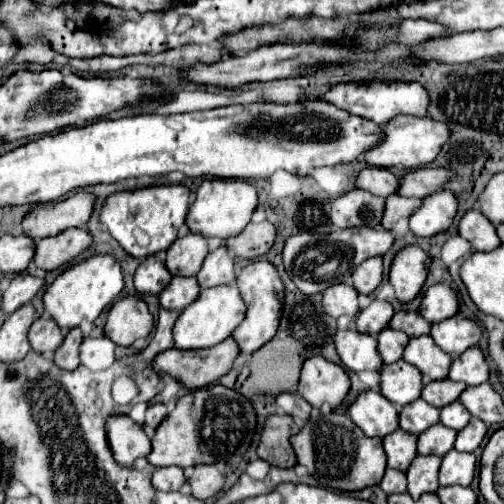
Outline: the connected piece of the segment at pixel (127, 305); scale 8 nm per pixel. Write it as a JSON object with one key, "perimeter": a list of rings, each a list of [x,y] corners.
{"perimeter":[[[127,296],[113,304],[105,322],[105,336],[117,346],[131,346],[137,338],[147,338],[155,320],[141,298]]]}

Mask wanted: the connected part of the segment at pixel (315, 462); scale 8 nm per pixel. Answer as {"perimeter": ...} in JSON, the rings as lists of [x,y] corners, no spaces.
{"perimeter":[[[339,412],[313,416],[305,424],[305,428],[297,436],[293,436],[291,442],[297,452],[299,464],[307,466],[309,472],[321,480],[323,486],[333,490],[353,492],[375,486],[381,482],[387,468],[383,440],[365,436],[365,432],[361,432],[361,428],[357,428],[349,416]]]}

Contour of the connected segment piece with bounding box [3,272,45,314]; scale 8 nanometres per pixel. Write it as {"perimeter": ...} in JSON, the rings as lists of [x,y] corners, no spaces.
{"perimeter":[[[27,272],[17,274],[9,288],[3,292],[3,312],[11,314],[17,308],[21,308],[23,304],[31,302],[33,296],[45,286],[45,278],[41,276],[27,276]]]}

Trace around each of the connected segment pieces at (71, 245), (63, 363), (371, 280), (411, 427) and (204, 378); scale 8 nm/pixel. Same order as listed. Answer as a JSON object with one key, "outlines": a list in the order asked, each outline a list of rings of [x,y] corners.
{"outlines":[[[[69,228],[61,232],[55,238],[43,238],[37,240],[37,252],[35,252],[35,264],[43,270],[55,270],[67,262],[71,262],[75,256],[83,254],[93,242],[91,232],[83,228]]],[[[79,328],[69,330],[65,342],[55,352],[55,364],[63,370],[75,370],[79,366],[79,346],[83,342],[83,334]]],[[[369,258],[361,266],[357,266],[357,272],[353,272],[353,286],[359,294],[371,294],[383,278],[383,258]]],[[[421,398],[415,400],[413,404],[407,404],[399,416],[401,416],[399,420],[401,430],[409,434],[421,434],[439,422],[439,410]]],[[[233,338],[205,350],[171,348],[157,356],[157,372],[175,376],[185,388],[197,390],[225,376],[239,356],[239,346]]]]}

